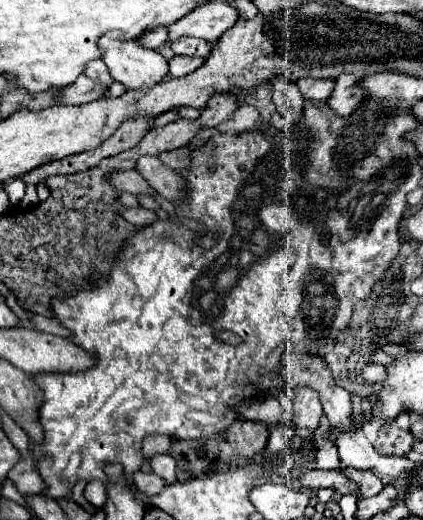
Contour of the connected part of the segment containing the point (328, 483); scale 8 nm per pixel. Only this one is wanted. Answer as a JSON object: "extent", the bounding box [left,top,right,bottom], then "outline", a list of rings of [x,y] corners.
{"extent":[302,470,356,494],"outline":[[[308,470],[302,476],[302,484],[308,486],[308,488],[312,488],[312,490],[318,490],[318,488],[336,488],[342,494],[354,494],[356,492],[356,484],[352,484],[350,480],[346,480],[344,474],[340,474],[340,470],[332,470],[332,472],[326,472],[326,470]]]}

